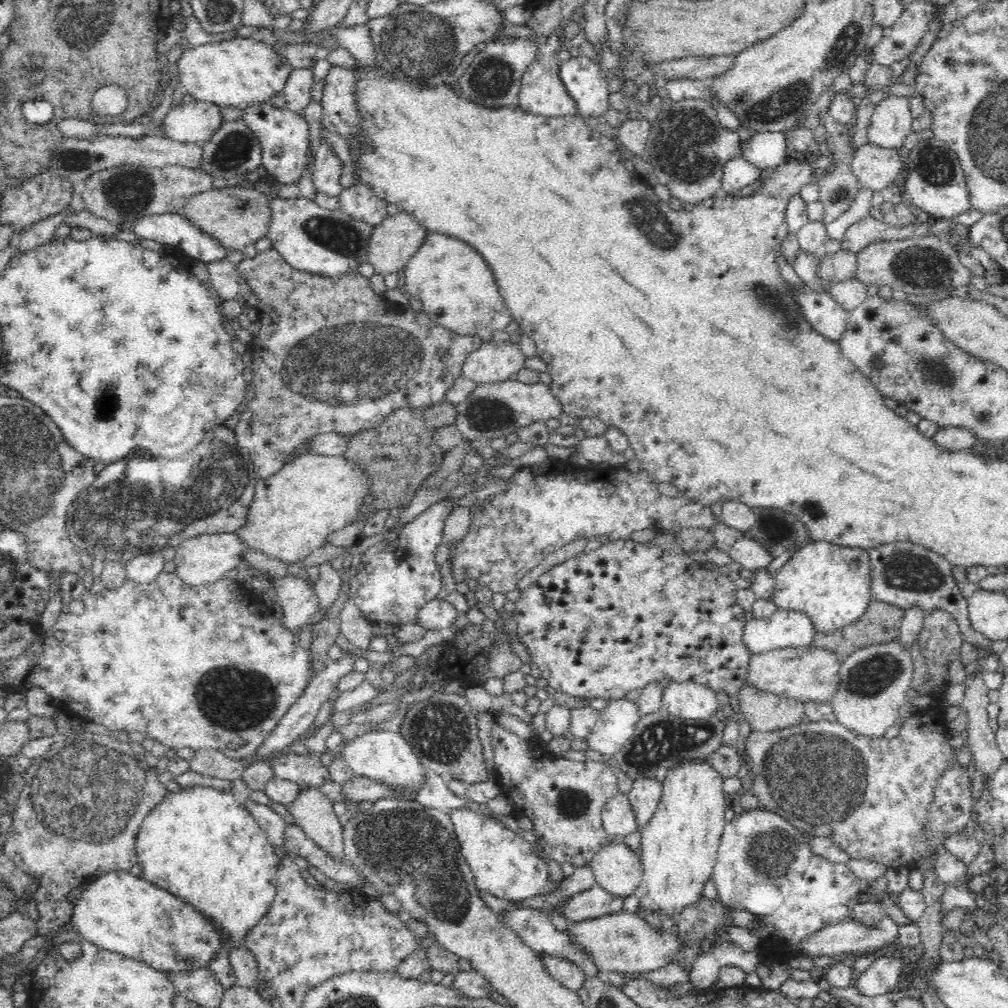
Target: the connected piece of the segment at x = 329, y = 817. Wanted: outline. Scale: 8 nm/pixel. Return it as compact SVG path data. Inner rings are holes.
M302 786L296 800L290 805L290 812L295 824L300 825L304 832L326 854L330 855L336 863L346 861L346 852L343 842L343 828L338 815L334 813L333 803L317 788Z

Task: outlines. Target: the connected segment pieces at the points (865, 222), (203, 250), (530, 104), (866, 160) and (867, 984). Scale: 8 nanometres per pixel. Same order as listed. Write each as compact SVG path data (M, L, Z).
M866 216L854 226L850 226L845 239L841 242L841 248L845 251L858 253L859 250L866 248L873 242L890 240L890 238L894 238L892 227L886 222L880 222L880 220L872 218L872 216Z
M152 214L140 218L129 230L139 238L154 240L203 263L225 259L229 252L217 238L180 214Z
M564 20L560 26L556 27L554 32L546 38L541 48L537 47L535 61L528 66L524 78L522 78L522 90L520 90L520 108L525 112L544 116L546 118L562 118L564 116L578 116L578 105L574 98L566 89L562 78L560 77L561 62L558 58L558 52L562 50L562 42L558 34L564 34L564 25L568 23Z
M869 144L858 148L852 168L863 188L873 192L894 184L905 170L897 149Z
M880 956L865 971L857 975L854 985L864 996L878 996L894 992L896 984L902 980L902 974L902 958Z

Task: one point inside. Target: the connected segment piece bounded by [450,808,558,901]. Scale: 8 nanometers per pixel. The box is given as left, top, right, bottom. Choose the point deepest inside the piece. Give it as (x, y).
(505, 865)

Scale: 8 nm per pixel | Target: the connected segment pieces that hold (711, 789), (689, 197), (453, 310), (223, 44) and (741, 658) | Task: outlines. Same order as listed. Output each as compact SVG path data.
M684 761L669 770L663 782L659 809L651 821L640 829L642 856L639 857L643 866L643 877L635 894L639 900L639 908L644 909L644 913L660 913L660 917L676 918L704 896L702 890L706 880L713 874L725 827L725 798L723 776L716 769L712 769L709 761Z
M690 98L672 101L670 110L661 112L652 122L646 152L659 183L691 207L720 193L724 163L742 154L742 141L738 133L722 126L712 105Z
M439 233L428 235L415 256L406 263L403 274L406 297L420 299L424 314L456 334L478 336L489 342L493 332L514 321L492 270L484 258L462 240Z
M234 37L215 43L189 46L177 62L177 77L184 93L195 100L216 104L218 107L251 109L267 105L278 94L284 94L284 86L295 69L274 46L256 37Z
M632 539L623 541L605 541L599 548L591 551L581 551L573 558L568 558L560 565L544 572L537 581L532 583L516 602L515 618L518 624L519 641L527 648L533 667L547 680L551 692L562 691L571 697L603 698L614 701L624 699L631 690L643 689L651 682L670 680L669 682L693 682L696 685L707 686L714 692L726 692L730 697L729 705L740 714L740 694L747 685L748 666L753 655L744 643L744 628L746 622L745 610L736 604L736 586L733 579L720 572L712 572L702 568L698 560L686 556L686 551L670 552L656 545L640 543Z

